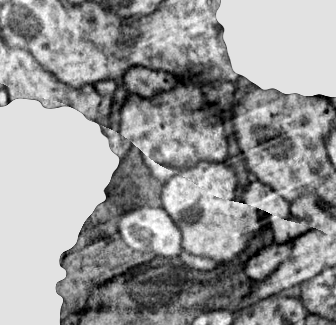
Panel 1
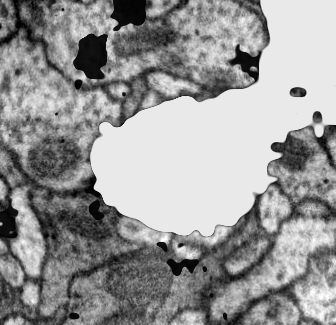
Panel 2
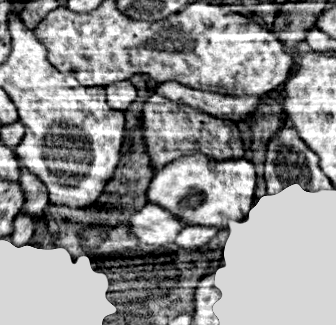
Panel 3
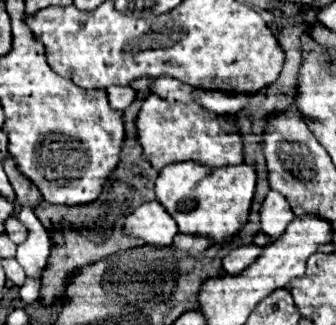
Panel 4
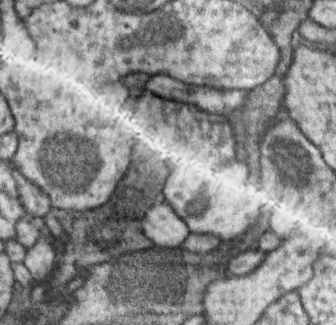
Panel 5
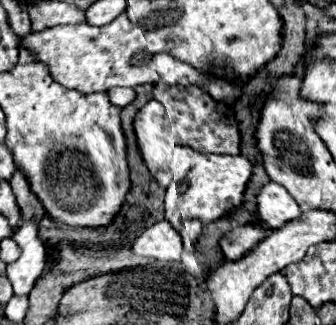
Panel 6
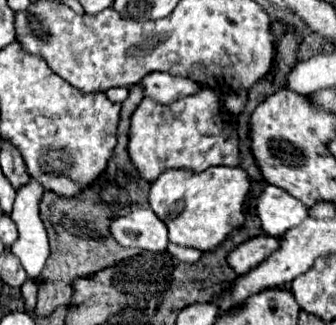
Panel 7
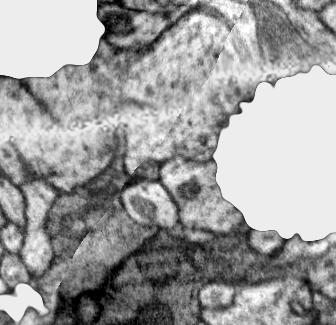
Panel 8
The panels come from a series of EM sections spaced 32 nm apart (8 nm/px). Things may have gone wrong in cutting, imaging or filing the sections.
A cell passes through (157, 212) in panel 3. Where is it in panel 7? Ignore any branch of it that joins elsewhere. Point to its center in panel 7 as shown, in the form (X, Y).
(139, 229)

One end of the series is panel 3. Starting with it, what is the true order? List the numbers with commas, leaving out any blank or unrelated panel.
3, 5, 4, 6, 2, 7, 1, 8

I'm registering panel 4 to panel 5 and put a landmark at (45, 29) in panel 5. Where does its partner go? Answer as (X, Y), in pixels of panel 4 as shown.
(53, 32)

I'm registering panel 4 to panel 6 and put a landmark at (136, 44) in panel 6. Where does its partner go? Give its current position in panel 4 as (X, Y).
(122, 34)

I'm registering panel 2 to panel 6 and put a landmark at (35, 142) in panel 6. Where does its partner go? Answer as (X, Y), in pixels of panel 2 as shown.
(24, 133)

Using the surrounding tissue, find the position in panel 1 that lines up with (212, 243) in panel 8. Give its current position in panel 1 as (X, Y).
(213, 272)

